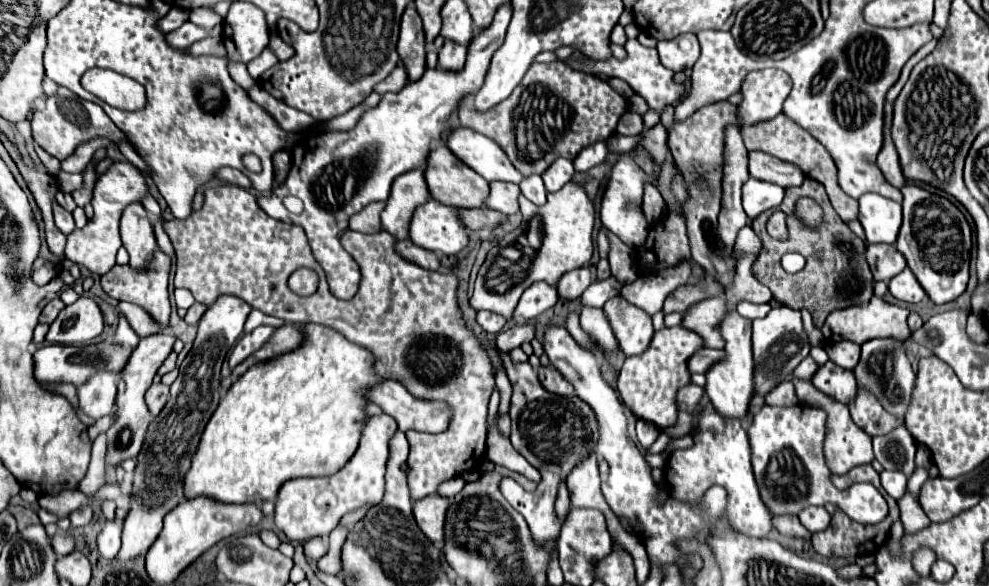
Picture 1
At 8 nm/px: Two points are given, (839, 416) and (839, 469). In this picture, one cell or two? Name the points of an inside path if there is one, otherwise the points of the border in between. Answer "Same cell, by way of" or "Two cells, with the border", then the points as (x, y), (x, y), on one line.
Same cell, by way of (838, 443)

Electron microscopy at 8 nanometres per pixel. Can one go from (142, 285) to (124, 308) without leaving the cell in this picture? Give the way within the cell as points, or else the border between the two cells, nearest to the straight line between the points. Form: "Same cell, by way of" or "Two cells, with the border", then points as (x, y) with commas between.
Two cells, with the border (120, 302), (130, 302), (139, 305), (140, 307), (143, 307), (154, 318), (154, 321), (161, 323), (163, 326), (168, 325)

